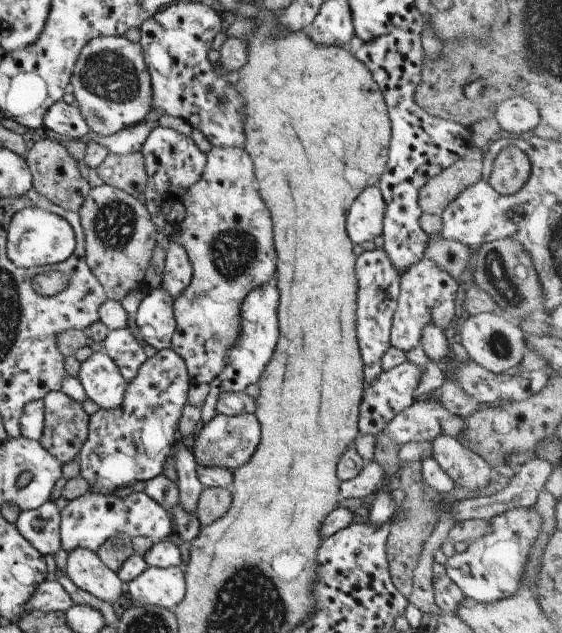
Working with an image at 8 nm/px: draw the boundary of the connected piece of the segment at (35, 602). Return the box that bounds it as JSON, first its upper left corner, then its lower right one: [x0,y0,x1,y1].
[25,579,75,613]

